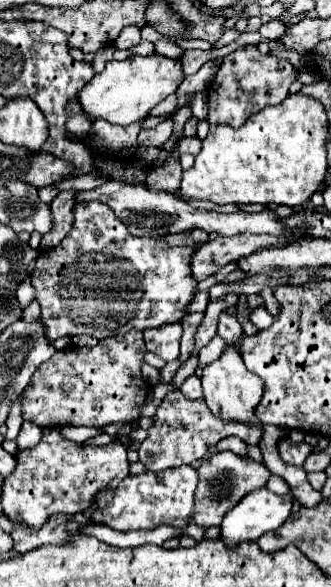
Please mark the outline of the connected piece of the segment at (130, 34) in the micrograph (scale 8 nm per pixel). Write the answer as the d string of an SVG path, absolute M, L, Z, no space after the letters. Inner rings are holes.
M127 26L123 28L123 32L120 33L117 40L115 40L115 46L119 49L129 49L133 46L137 46L141 40L141 29L137 26Z

